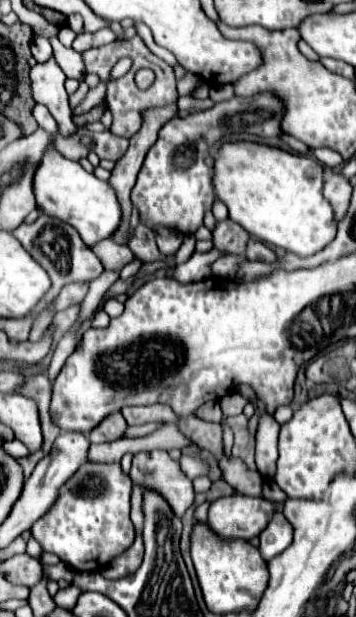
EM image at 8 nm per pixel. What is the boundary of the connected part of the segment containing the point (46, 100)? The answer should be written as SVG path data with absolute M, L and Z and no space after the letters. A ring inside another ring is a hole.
M51 57L45 63L35 63L31 67L29 77L35 103L41 103L51 111L59 125L61 135L73 135L73 131L77 131L77 125L71 119L73 113L69 109L69 97L63 87L67 77L63 69L57 65L55 57Z

